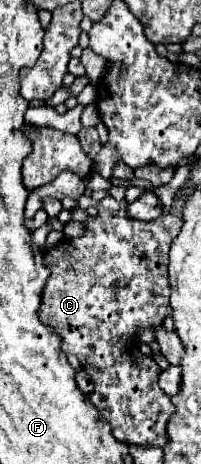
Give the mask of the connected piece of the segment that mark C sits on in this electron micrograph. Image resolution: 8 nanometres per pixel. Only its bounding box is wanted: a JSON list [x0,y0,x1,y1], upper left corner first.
[40,196,182,446]

